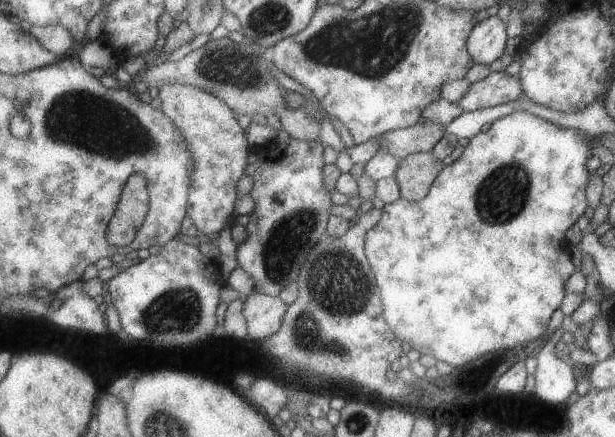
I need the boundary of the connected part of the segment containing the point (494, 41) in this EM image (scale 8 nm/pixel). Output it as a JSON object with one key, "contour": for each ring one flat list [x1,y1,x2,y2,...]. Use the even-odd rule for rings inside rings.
{"contour":[[490,16,474,26,467,50,474,65,490,66,505,53,508,41,507,25,498,16]]}

